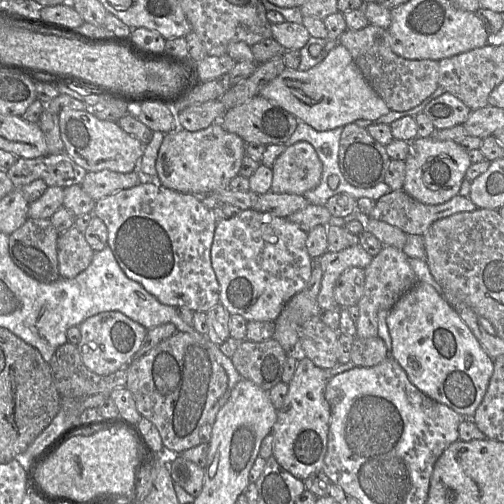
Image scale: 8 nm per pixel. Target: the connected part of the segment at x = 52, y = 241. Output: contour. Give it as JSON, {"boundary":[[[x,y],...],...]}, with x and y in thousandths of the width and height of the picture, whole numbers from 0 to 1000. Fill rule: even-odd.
{"boundary":[[[56,433],[18,466],[26,520],[67,556],[99,563],[119,554],[113,478],[117,462],[99,435]]]}

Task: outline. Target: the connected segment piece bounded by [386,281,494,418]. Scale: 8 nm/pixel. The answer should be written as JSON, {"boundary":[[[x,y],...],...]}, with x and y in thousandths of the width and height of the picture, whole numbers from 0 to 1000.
{"boundary":[[[829,558],[798,585],[766,629],[778,675],[774,706],[804,734],[810,752],[847,788],[879,800],[919,829],[937,829],[976,746],[980,722],[911,623],[855,565]]]}

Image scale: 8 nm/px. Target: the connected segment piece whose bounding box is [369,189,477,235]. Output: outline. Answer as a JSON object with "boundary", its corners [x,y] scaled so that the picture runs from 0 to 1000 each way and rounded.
{"boundary":[[[798,375],[754,391],[732,431],[790,450],[808,466],[839,466],[871,435],[944,415],[946,409],[931,391],[913,385],[883,403],[849,407],[827,399]]]}

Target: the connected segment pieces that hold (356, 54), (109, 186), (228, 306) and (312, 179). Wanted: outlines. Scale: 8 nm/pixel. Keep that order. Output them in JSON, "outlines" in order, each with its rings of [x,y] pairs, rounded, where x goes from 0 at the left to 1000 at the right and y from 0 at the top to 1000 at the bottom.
{"outlines":[[[[732,48],[720,58],[688,58],[673,85],[690,97],[704,127],[742,181],[778,220],[798,222],[833,208],[871,171],[871,121],[813,119],[784,107],[770,58]]],[[[220,337],[173,341],[161,369],[188,399],[232,379],[256,375],[278,365],[274,337],[256,343],[236,343]]],[[[502,415],[482,417],[474,427],[456,431],[431,440],[425,460],[425,472],[419,490],[419,524],[429,544],[431,558],[437,567],[435,599],[458,625],[476,625],[488,637],[546,637],[556,625],[560,613],[569,599],[589,581],[599,577],[617,550],[619,538],[619,512],[615,510],[609,490],[607,474],[611,462],[601,458],[591,446],[579,442],[569,433],[552,431],[530,421],[514,421]]],[[[593,280],[567,292],[540,331],[538,381],[548,385],[591,385],[631,369],[641,327],[623,292]]]]}

